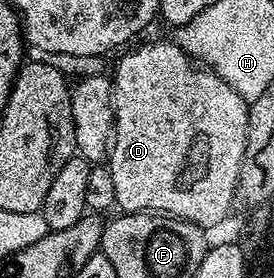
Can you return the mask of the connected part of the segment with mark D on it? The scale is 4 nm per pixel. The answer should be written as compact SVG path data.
M169 41L169 43L140 43L133 45L138 45L138 47L130 46L124 52L126 55L118 61L117 68L111 71L111 82L113 84L113 141L107 156L107 166L115 184L117 207L125 213L151 211L171 215L175 219L185 219L187 222L200 227L213 229L213 226L226 222L226 219L221 215L221 211L231 213L235 207L239 169L243 163L244 149L247 145L249 103L243 97L239 97L239 93L235 93L235 89L231 89L231 85L227 85L227 81L223 81L215 72L198 63L175 41Z

